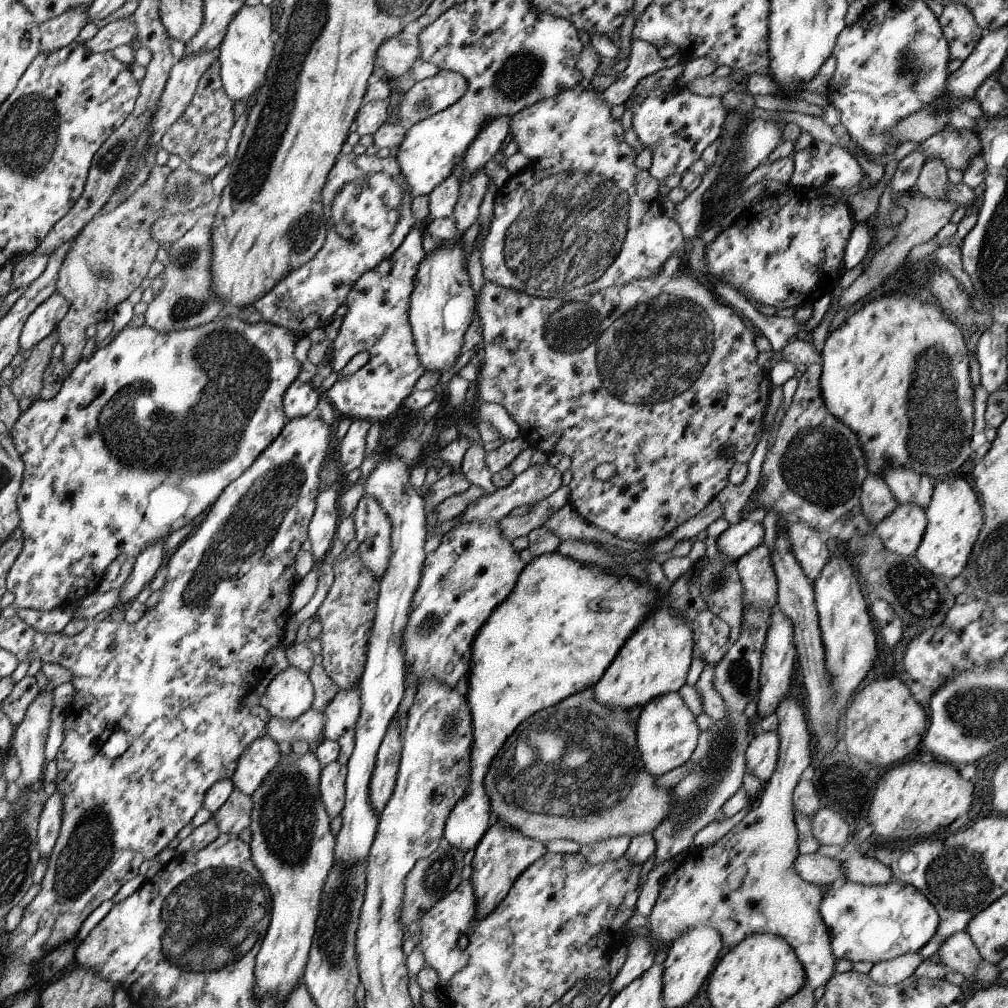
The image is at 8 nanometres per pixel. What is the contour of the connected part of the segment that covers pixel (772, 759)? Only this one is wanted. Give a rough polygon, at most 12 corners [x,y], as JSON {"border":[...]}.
{"border":[[777,731],[754,736],[746,768],[761,784],[776,770]]}

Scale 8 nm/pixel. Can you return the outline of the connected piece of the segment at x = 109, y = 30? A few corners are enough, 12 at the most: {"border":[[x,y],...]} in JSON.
{"border":[[132,16],[106,24],[84,41],[95,53],[136,40]]}

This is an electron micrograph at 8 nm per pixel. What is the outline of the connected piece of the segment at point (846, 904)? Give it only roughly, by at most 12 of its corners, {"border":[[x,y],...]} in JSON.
{"border":[[846,880],[819,906],[850,962],[918,953],[937,933],[912,885]]}

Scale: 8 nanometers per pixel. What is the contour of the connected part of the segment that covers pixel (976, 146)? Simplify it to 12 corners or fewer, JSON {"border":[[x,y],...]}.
{"border":[[942,130],[921,142],[936,157],[962,171],[982,154],[977,133]]}

